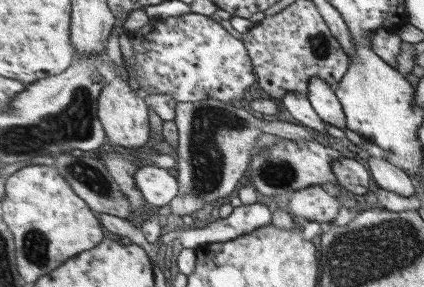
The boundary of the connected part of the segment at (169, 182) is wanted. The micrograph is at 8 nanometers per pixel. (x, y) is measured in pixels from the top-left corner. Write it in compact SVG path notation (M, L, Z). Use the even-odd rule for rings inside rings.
M143 166L136 173L136 178L139 189L150 205L168 206L181 191L179 178L160 166Z

